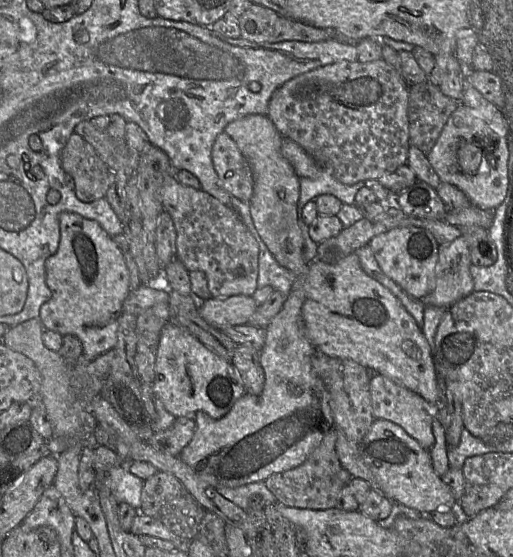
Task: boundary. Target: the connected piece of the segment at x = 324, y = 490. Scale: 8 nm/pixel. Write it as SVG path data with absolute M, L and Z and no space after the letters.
M330 429L303 463L272 474L263 481L266 488L276 498L276 504L311 510L326 510L335 506L336 497L345 486L338 477L338 473L343 468L335 450L335 442L336 433Z

